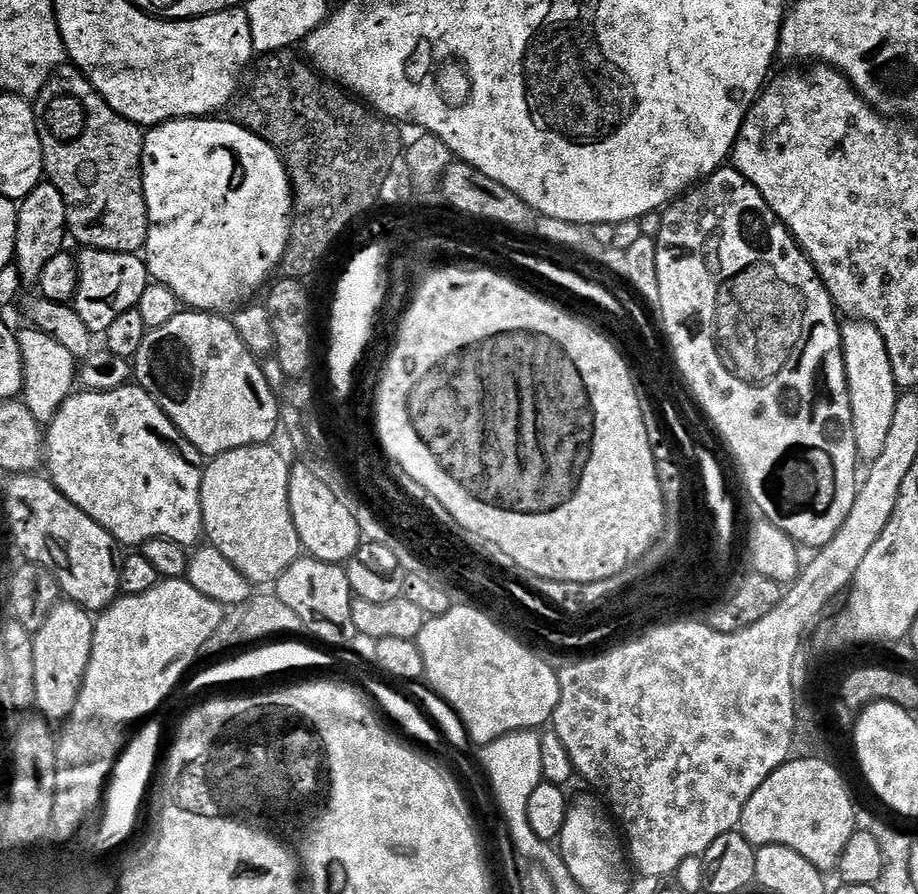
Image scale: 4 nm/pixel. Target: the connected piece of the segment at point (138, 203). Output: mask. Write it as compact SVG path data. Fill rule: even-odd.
M72 72L66 73L61 80L53 79L38 97L39 103L48 104L44 108L44 116L42 112L38 120L47 179L60 191L66 202L71 239L73 236L84 248L139 253L148 237L148 207L144 197L144 179L140 173L144 132L141 125L118 115L96 93L83 74Z

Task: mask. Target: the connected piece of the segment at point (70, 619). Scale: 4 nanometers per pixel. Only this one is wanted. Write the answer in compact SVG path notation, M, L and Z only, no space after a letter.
M60 602L43 617L41 629L32 637L35 707L49 722L67 721L80 697L80 688L84 685L84 675L92 657L93 623L93 617L80 605Z

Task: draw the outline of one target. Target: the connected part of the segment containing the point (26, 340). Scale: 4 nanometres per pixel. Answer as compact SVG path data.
M33 326L18 332L21 360L24 363L24 385L22 401L39 422L55 420L60 407L73 395L78 384L78 360L74 352L56 342L50 334L40 332Z

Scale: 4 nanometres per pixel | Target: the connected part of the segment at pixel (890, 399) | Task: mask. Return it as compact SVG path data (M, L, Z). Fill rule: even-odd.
M852 318L847 323L840 330L840 345L844 351L844 373L848 379L857 454L860 458L875 458L882 454L886 434L890 431L898 385L882 334L878 334L876 327L865 320Z

